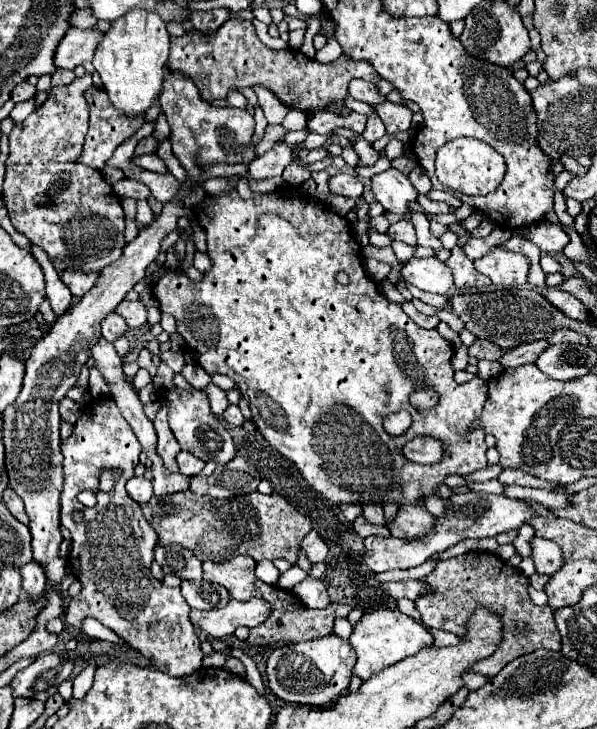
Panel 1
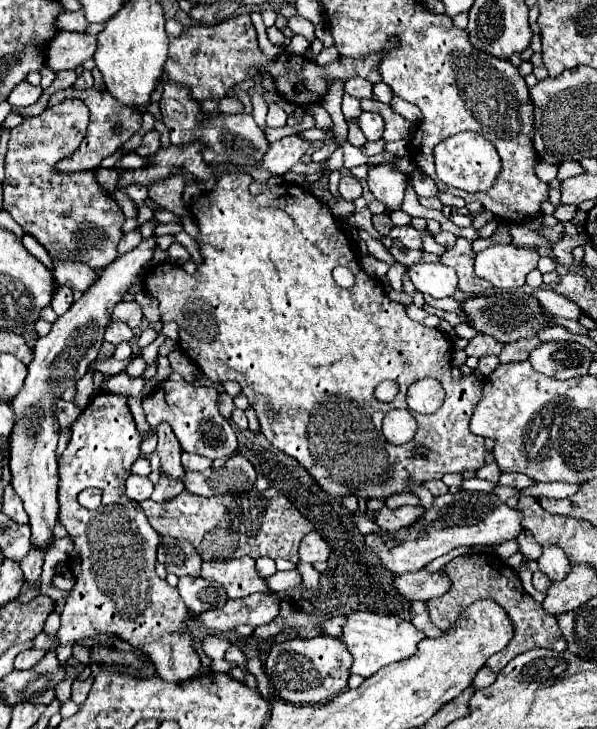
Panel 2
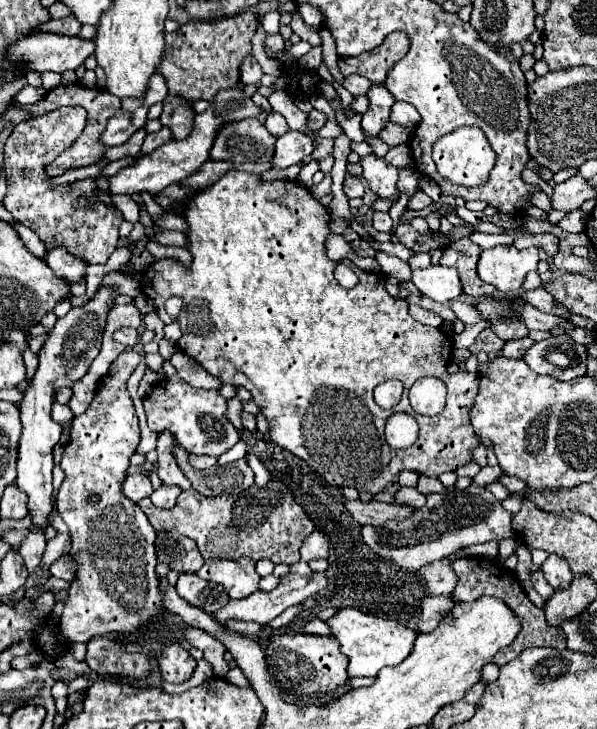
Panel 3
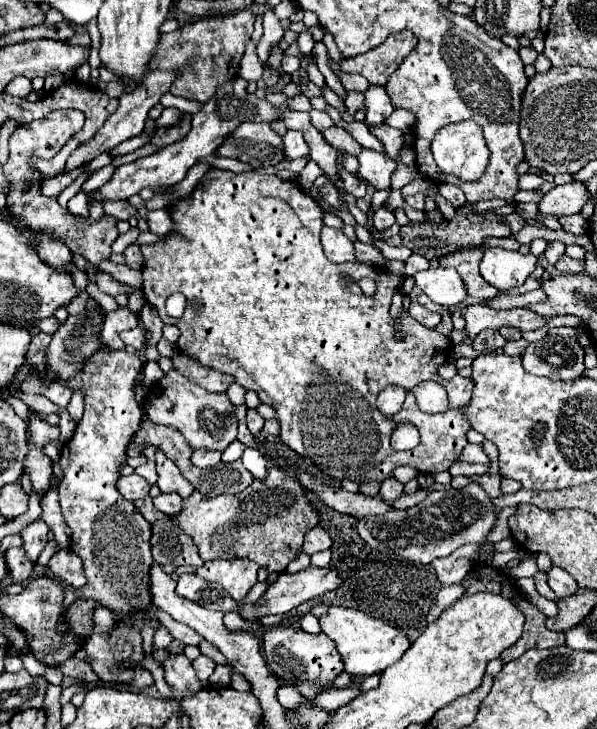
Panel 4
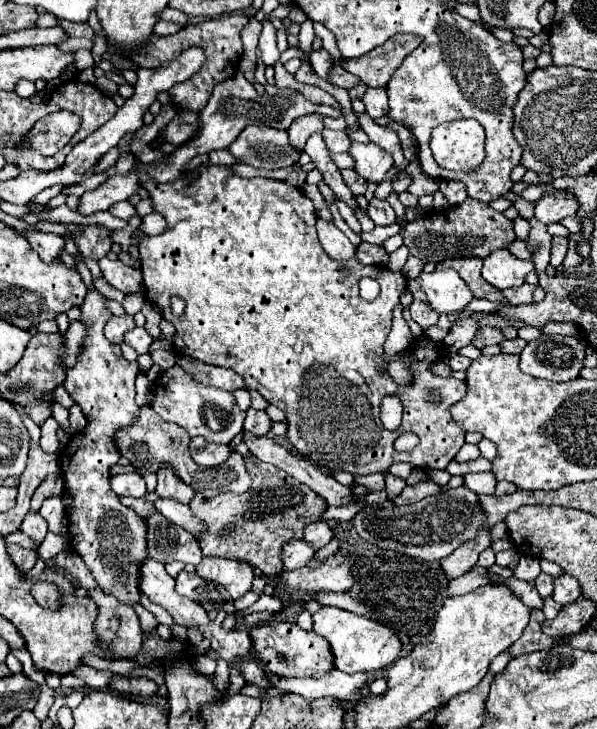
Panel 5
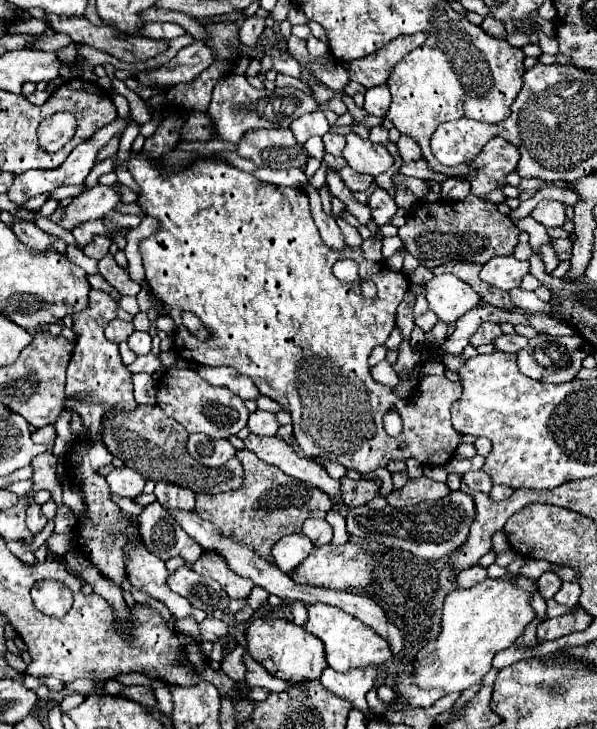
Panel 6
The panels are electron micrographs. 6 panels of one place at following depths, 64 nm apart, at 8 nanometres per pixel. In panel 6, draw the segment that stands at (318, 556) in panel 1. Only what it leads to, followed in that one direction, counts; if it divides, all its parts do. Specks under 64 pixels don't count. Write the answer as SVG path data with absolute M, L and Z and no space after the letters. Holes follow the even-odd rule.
M312 518L304 522L304 536L308 536L314 546L324 546L324 544L330 544L332 540L332 528L326 520Z

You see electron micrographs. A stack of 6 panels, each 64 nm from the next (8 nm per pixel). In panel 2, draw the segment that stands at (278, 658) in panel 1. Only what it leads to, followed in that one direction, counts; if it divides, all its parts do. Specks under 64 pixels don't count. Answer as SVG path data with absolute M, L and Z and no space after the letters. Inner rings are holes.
M316 636L310 640L294 638L284 644L272 646L264 668L272 682L274 692L284 702L324 704L330 700L330 696L336 696L346 688L352 662L354 662L354 658L350 656L346 644L340 638Z

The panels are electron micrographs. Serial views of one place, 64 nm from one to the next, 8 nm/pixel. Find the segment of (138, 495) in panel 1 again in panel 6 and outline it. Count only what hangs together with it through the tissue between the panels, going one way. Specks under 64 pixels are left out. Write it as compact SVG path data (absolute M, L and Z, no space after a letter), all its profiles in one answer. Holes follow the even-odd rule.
M126 466L124 468L114 468L106 476L106 482L110 484L112 494L126 496L126 498L136 498L144 490L144 478L138 472L126 468Z

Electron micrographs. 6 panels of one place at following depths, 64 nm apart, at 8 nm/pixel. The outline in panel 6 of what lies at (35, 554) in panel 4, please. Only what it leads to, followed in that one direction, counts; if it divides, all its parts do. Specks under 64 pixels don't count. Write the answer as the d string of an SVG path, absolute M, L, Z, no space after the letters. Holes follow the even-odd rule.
M30 500L30 506L28 506L28 510L26 510L26 528L32 532L32 536L36 536L36 534L40 534L42 532L42 528L46 526L46 518L44 518L44 514L40 512L40 506L34 502L34 500Z

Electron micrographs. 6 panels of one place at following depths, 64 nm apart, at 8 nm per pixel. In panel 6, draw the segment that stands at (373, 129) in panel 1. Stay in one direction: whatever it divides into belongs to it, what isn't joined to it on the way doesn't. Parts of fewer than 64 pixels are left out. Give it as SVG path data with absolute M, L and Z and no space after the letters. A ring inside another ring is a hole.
M374 86L370 90L366 90L364 94L364 108L368 114L372 116L380 116L384 118L390 106L390 92L388 86Z

